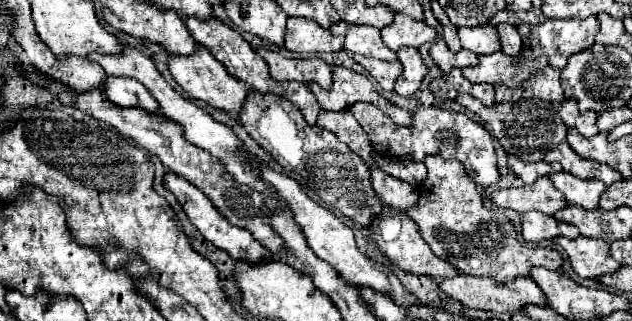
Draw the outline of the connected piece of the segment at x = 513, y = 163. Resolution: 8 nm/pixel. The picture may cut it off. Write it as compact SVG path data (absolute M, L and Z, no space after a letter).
M507 155L507 165L509 169L523 181L523 183L533 183L539 175L549 175L551 171L561 171L559 163L545 163L545 161L539 161L539 163L523 163L521 159L513 157L513 155Z

